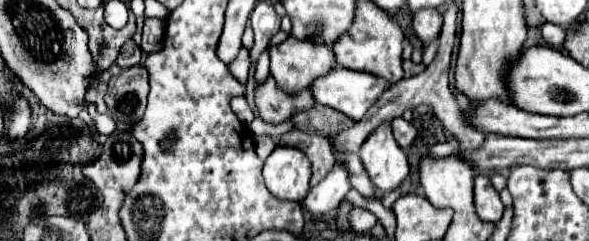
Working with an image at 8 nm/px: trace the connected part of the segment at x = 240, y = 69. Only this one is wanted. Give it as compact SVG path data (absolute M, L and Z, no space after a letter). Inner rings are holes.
M241 47L237 59L231 63L231 73L235 75L235 79L243 85L247 85L247 77L249 77L249 67L251 67L251 57L249 57L249 49Z

